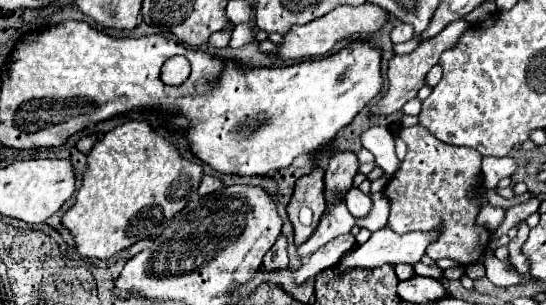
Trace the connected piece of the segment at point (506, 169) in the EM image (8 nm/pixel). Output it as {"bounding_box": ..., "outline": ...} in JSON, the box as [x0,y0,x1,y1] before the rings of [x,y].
{"bounding_box":[482,156,518,188],"outline":[[[494,156],[484,158],[482,160],[482,174],[484,174],[484,182],[486,182],[484,186],[486,188],[494,188],[500,178],[512,176],[516,166],[518,166],[516,160],[508,158],[508,156],[506,158],[494,158]]]}

